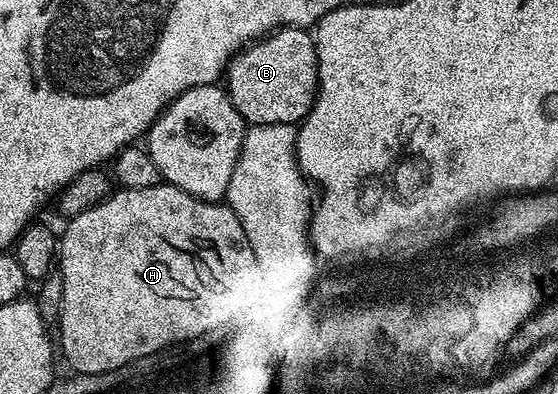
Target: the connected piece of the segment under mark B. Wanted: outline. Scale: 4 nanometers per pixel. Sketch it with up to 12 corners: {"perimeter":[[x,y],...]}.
{"perimeter":[[278,28],[229,62],[246,125],[300,125],[317,41]]}

